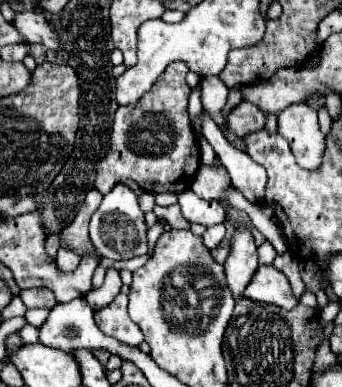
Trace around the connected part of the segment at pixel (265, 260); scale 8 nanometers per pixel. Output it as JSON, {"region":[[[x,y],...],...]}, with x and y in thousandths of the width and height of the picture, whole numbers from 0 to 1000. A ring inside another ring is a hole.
{"region":[[[772,628],[772,633],[754,638],[754,659],[760,659],[760,685],[789,685],[807,664],[807,649],[789,628]]]}

